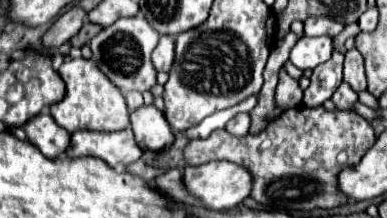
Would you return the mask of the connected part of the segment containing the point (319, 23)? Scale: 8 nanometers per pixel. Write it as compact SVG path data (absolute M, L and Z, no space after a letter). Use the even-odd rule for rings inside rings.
M309 18L305 20L305 36L335 36L343 30L343 24L333 18Z

